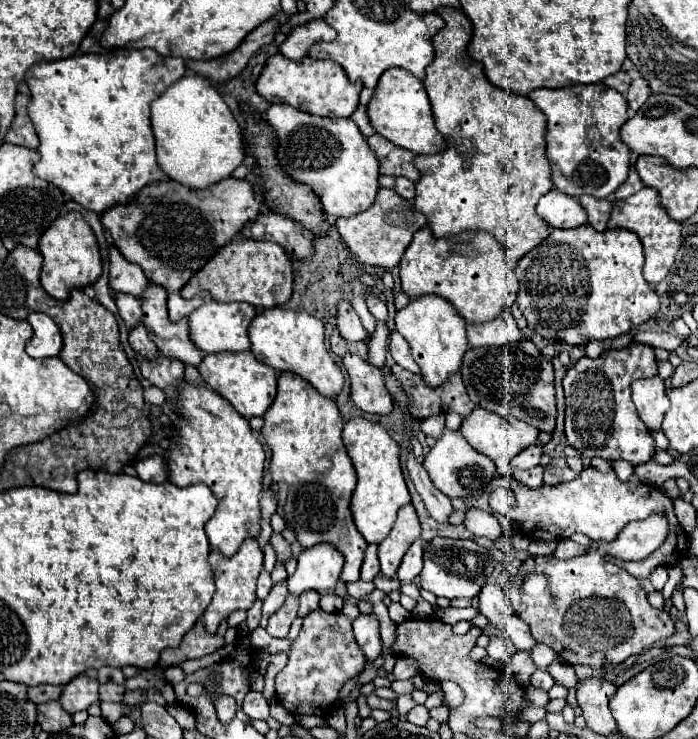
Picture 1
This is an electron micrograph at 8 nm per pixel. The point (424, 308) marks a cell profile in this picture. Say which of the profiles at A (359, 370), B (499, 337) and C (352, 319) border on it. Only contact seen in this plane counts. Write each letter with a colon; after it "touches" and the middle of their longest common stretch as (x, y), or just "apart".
A: apart
B: touches (466, 335)
C: apart

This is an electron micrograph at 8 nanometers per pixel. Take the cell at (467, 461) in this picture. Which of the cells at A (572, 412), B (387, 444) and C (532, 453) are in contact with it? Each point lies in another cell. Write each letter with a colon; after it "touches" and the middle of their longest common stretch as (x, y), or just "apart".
A: apart
B: apart
C: apart

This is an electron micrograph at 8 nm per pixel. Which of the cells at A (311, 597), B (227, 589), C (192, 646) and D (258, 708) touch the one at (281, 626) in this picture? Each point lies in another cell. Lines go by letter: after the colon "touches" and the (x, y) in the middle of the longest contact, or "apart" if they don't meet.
A: touches (298, 606)
B: apart
C: apart
D: apart

